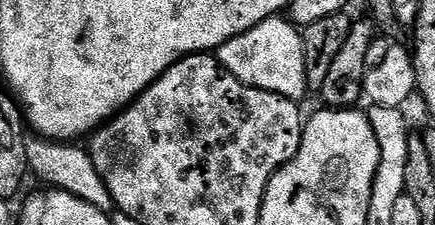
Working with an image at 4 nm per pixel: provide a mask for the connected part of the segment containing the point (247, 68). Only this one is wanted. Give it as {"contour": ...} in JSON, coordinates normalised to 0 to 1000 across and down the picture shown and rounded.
{"contour":[[[621,71],[609,98],[582,116],[563,151],[540,160],[526,187],[508,200],[499,222],[499,262],[510,302],[526,311],[526,329],[536,329],[536,347],[545,347],[584,391],[598,391],[611,409],[632,409],[660,444],[680,453],[694,449],[697,422],[708,422],[697,147],[680,111],[669,102],[667,84]]]}

